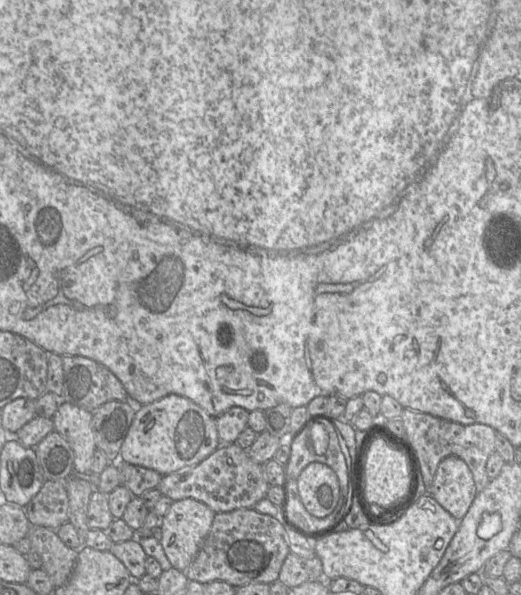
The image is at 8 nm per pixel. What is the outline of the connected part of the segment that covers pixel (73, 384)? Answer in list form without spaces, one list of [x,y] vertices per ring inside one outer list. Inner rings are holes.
[[[62,356],[61,401],[94,412],[109,401],[130,401],[122,382],[102,364],[83,356]]]

